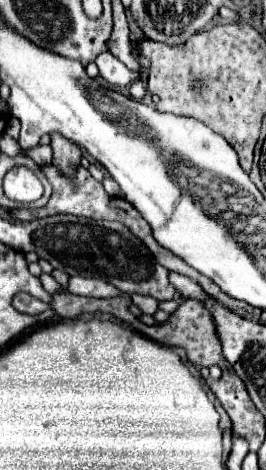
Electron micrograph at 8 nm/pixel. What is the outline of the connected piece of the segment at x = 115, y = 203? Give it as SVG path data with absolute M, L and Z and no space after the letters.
M44 166L44 174L50 180L54 192L46 204L46 214L74 214L74 216L84 216L84 218L94 218L94 220L120 220L122 224L126 224L136 236L140 236L140 240L144 240L144 244L156 244L156 240L152 238L150 226L148 222L140 216L140 212L136 212L136 208L124 200L122 196L108 196L106 190L102 188L100 182L96 182L90 172L86 168L80 168L76 172L76 182L78 188L72 188L70 182L54 168L54 166Z

